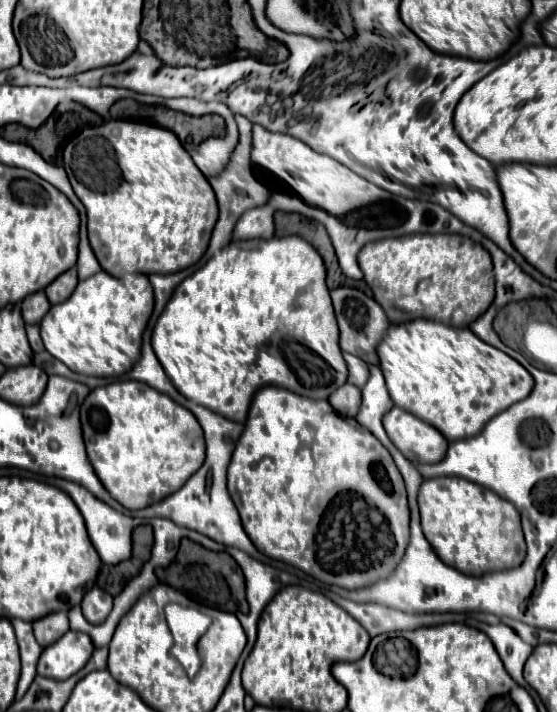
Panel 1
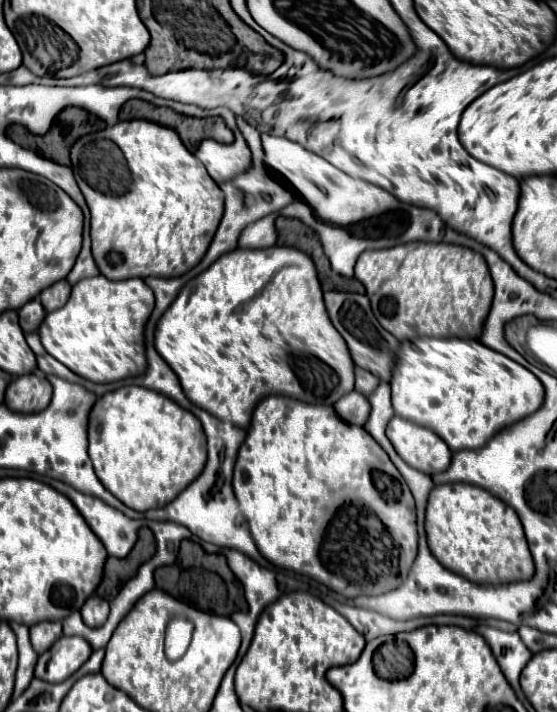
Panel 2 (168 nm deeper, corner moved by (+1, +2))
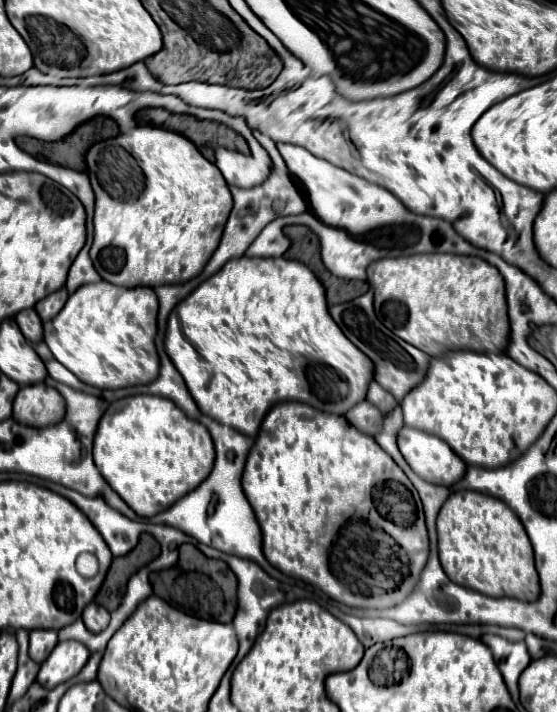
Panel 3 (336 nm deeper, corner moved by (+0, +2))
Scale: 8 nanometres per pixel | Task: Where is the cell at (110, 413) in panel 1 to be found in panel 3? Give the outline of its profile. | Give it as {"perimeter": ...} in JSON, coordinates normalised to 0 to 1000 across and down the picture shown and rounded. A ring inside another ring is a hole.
{"perimeter":[[[271,553],[214,559],[178,590],[167,646],[192,680],[250,725],[271,728],[343,691],[379,663],[386,632],[364,596],[343,590],[307,562]]]}

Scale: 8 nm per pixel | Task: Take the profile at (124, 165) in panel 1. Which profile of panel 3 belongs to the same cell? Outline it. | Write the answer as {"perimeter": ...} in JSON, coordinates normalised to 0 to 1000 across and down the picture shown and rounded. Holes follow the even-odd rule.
{"perimeter":[[[246,177],[232,185],[217,185],[206,194],[181,197],[167,202],[156,216],[153,216],[153,230],[156,230],[156,247],[163,256],[163,264],[171,270],[171,303],[167,303],[167,317],[171,317],[171,331],[167,331],[167,346],[163,346],[163,365],[178,388],[199,399],[224,402],[224,404],[242,404],[242,402],[289,402],[289,399],[329,399],[343,390],[350,390],[372,365],[379,362],[386,346],[393,343],[393,334],[400,329],[400,317],[408,312],[408,301],[415,298],[415,270],[408,264],[408,256],[397,250],[397,244],[386,239],[386,230],[379,230],[372,222],[361,219],[361,213],[350,208],[343,197],[332,191],[282,180],[282,177]]]}

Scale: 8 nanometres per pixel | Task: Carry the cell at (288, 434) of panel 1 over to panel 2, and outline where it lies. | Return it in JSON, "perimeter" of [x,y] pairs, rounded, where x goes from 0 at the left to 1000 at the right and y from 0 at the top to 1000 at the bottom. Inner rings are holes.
{"perimeter":[[[513,556],[474,559],[431,629],[417,680],[467,778],[492,795],[557,809],[621,840],[700,831],[729,815],[743,792],[750,744],[732,683],[679,621],[654,601],[614,593],[596,570],[560,570]]]}

